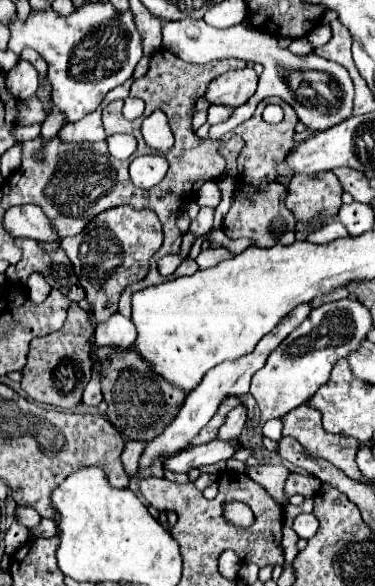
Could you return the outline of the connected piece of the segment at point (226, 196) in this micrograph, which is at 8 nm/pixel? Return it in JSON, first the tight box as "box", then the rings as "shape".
{"box":[215,176,237,228],"shape":[[[221,176],[221,178],[217,180],[217,186],[219,186],[219,190],[221,190],[221,202],[219,202],[217,210],[215,210],[215,226],[221,228],[223,218],[225,218],[231,202],[233,202],[233,192],[235,192],[237,182],[235,182],[233,176]]]}

